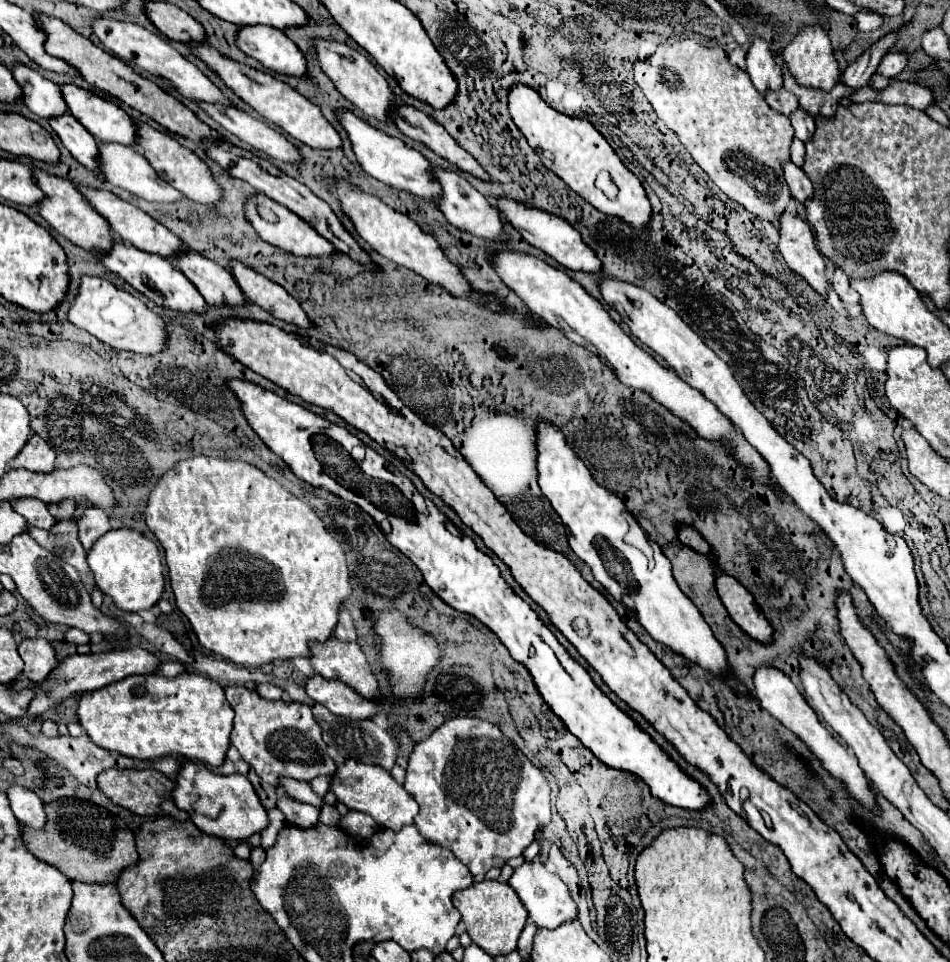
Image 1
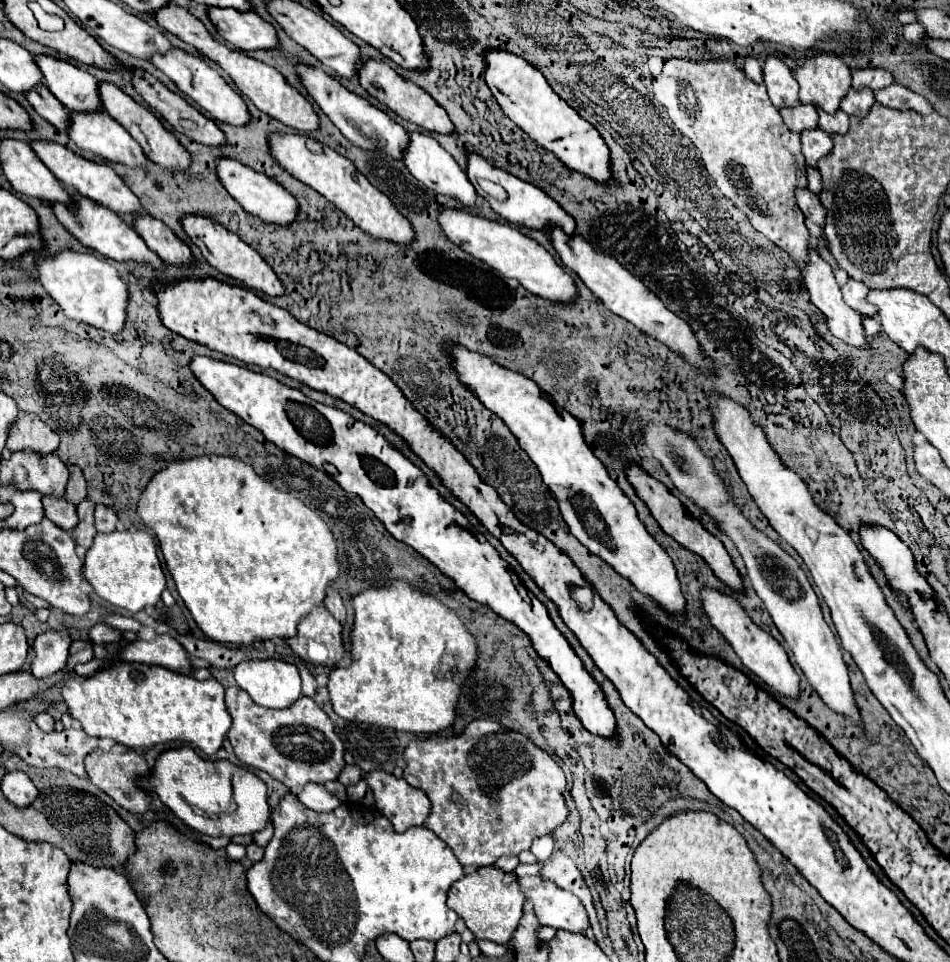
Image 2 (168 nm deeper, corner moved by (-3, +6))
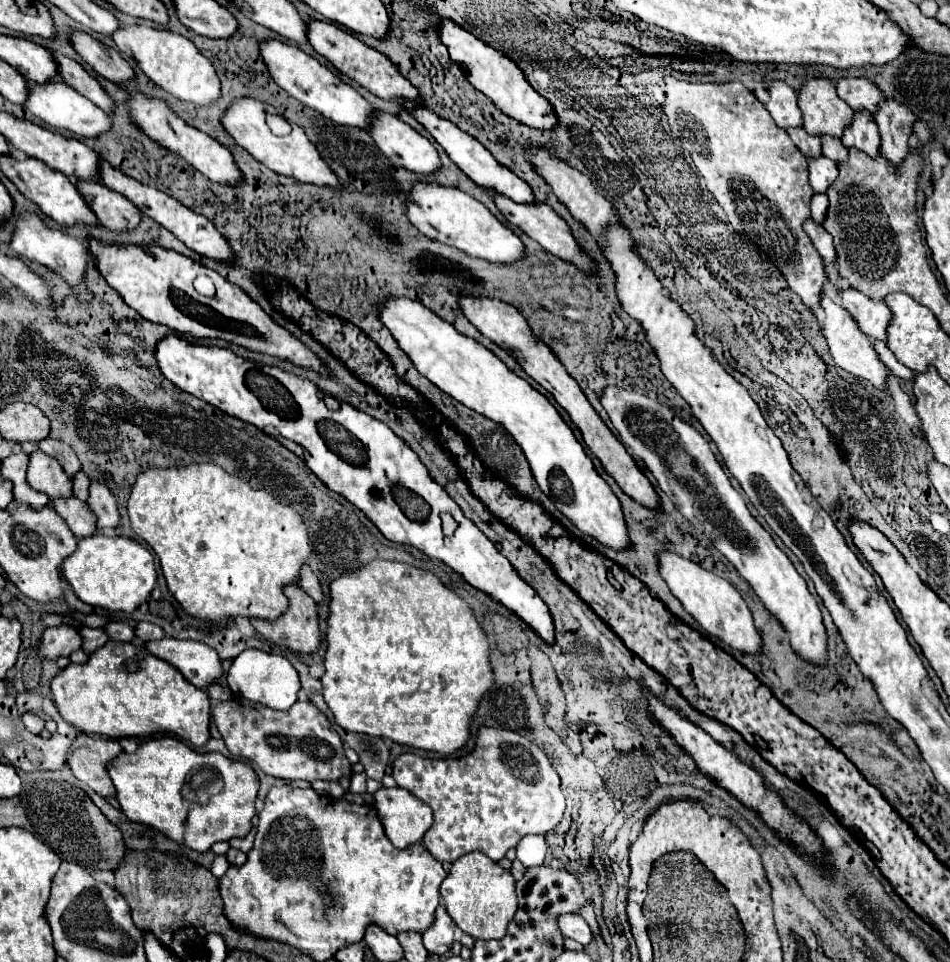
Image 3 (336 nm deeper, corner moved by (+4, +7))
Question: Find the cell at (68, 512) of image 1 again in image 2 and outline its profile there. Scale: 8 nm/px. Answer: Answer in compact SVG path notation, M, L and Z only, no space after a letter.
M66 464L68 472L70 472L70 480L66 486L66 500L72 504L80 504L86 498L86 480L84 474L80 472L80 468L76 468L76 464Z

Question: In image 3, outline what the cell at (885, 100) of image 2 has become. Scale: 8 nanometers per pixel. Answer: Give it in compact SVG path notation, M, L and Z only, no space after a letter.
M883 99L875 111L875 121L881 135L881 151L885 151L885 157L893 165L901 163L909 151L909 125L913 125L915 119L915 113L895 99Z

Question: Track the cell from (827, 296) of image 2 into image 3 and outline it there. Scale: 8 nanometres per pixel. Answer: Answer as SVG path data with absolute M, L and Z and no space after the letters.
M825 293L821 295L821 311L823 311L823 335L827 339L827 345L829 345L829 351L833 355L833 361L837 367L853 373L855 377L863 377L867 381L871 381L877 389L885 389L885 383L887 383L887 367L879 361L875 349L873 349L873 343L871 339L859 331L855 319L849 315L849 311L845 311L841 305L833 303Z

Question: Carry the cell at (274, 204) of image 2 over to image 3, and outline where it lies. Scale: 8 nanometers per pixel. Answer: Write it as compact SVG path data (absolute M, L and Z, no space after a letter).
M133 93L129 95L129 105L131 105L131 115L133 121L159 145L167 147L169 151L181 155L187 163L191 163L197 171L201 171L205 177L209 177L215 183L223 183L223 185L241 185L245 183L241 169L237 167L237 163L233 161L233 155L229 153L227 147L223 147L221 143L213 141L209 135L205 135L203 131L189 127L183 119L179 119L177 115L171 113L171 109L167 107L165 101L161 99L149 99L143 93Z

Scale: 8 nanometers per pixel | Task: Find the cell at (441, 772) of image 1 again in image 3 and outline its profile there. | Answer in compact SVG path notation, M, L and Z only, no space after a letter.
M479 727L475 749L465 757L431 759L415 753L403 753L395 759L391 775L399 787L413 791L413 795L433 809L433 825L425 833L423 845L439 861L453 863L455 859L473 851L485 853L489 859L499 861L511 847L517 847L521 837L531 833L549 833L561 821L565 811L561 781L549 757L539 745L509 729Z

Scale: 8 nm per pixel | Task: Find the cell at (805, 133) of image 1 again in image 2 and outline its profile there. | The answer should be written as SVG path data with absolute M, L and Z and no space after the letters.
M820 128L802 132L802 154L810 168L816 168L820 156L828 156L830 150L832 150L832 138Z

